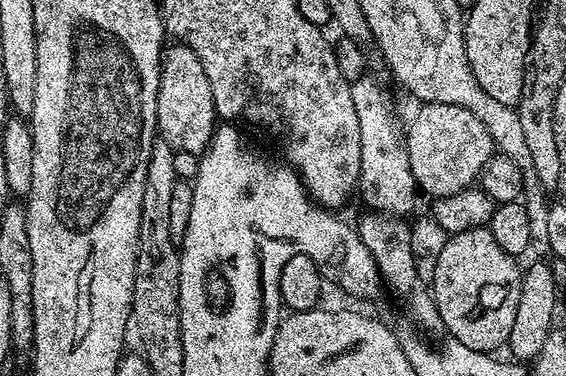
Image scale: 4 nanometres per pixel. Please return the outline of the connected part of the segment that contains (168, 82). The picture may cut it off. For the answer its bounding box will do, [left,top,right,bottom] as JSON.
[157,42,217,154]

